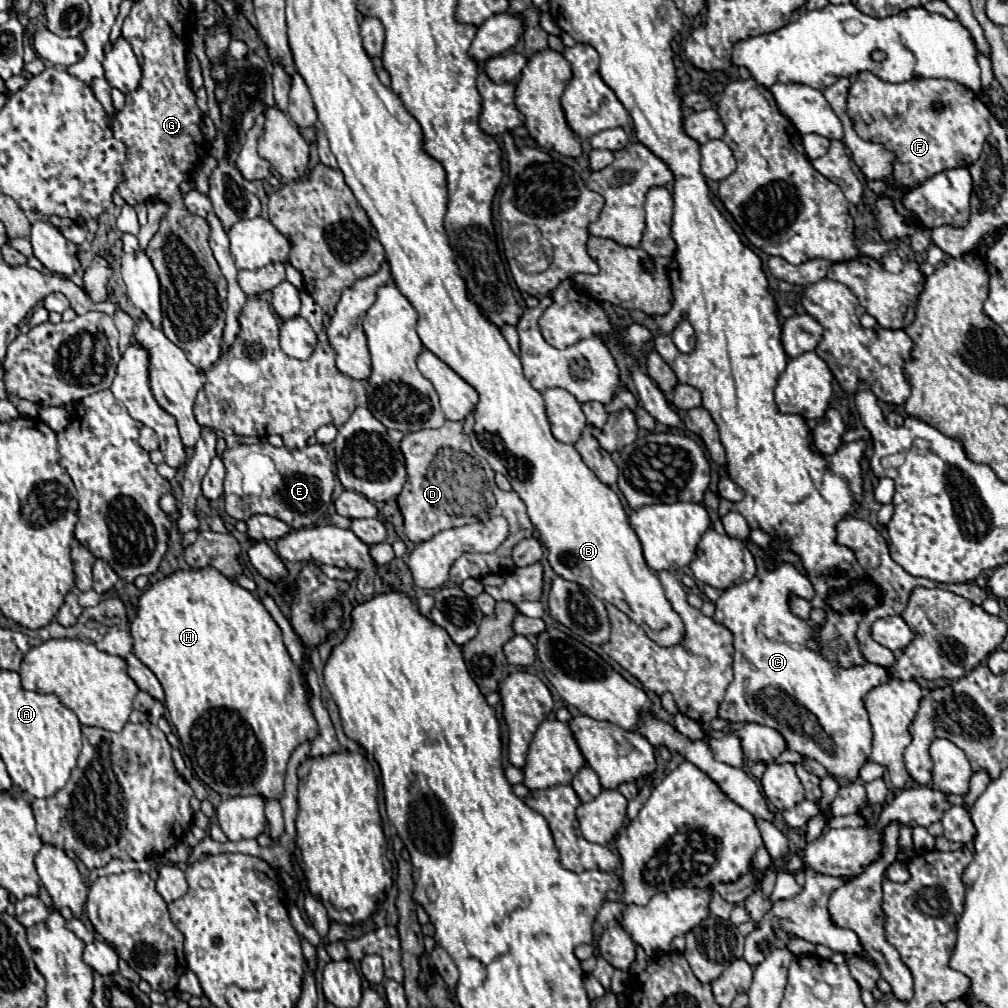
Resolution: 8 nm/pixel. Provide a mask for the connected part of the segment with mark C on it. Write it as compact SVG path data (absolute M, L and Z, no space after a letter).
M765 549L765 557L755 557L755 561L757 561L755 577L751 581L725 589L719 601L715 601L713 621L725 625L733 633L733 647L735 647L733 653L735 679L727 687L727 695L719 705L719 717L731 723L753 721L759 725L767 725L783 735L787 749L819 761L835 779L855 779L871 753L871 735L873 735L863 705L863 695L873 687L885 683L889 679L889 673L885 667L875 663L845 669L841 665L835 665L835 661L827 661L827 657L823 657L813 639L817 627L823 625L825 621L825 609L813 609L809 621L799 621L799 617L787 611L787 593L795 593L807 601L815 597L815 589L809 577L801 575L791 563L777 561L769 549Z

